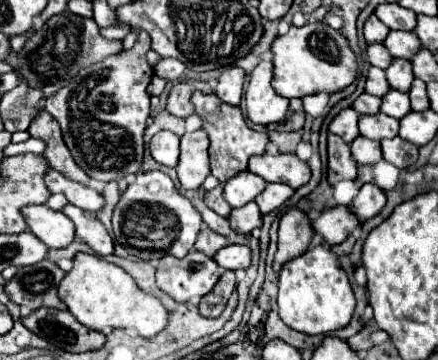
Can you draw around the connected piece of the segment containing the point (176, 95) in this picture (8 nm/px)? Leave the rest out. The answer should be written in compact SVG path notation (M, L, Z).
M187 80L187 82L177 82L167 98L167 110L179 118L187 118L195 112L193 104L191 104L191 94L195 90L201 90L205 94L211 94L211 86L207 82L199 82L199 80Z

